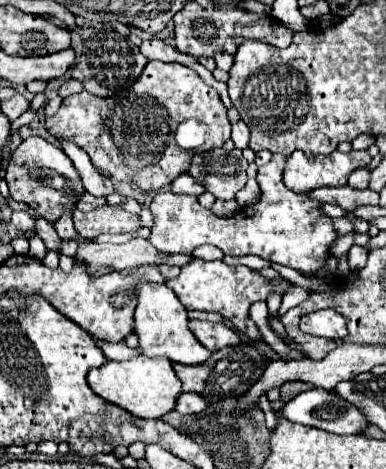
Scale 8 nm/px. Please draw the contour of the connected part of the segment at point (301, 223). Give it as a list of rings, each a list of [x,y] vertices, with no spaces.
[[[274,154],[272,160],[258,168],[256,180],[261,191],[260,200],[248,206],[238,216],[218,218],[204,208],[196,196],[178,196],[174,192],[158,192],[150,204],[154,214],[154,228],[150,234],[152,246],[164,254],[192,254],[202,244],[212,244],[230,256],[256,254],[268,262],[290,266],[304,276],[314,276],[330,256],[330,244],[338,238],[332,220],[320,212],[320,204],[306,194],[296,194],[282,182],[286,156]]]

